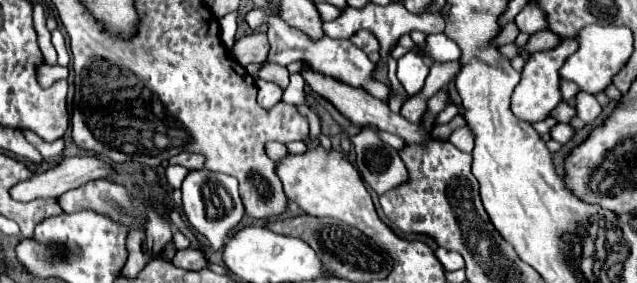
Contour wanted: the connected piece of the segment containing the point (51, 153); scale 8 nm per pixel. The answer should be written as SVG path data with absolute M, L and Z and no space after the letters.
M25 129L23 135L25 135L25 139L27 139L31 145L35 145L35 147L43 153L45 159L57 159L57 157L61 157L61 153L63 153L63 149L65 149L65 139L57 139L57 141L53 141L53 143L45 143L39 135L35 135L35 133L29 131L29 129Z

